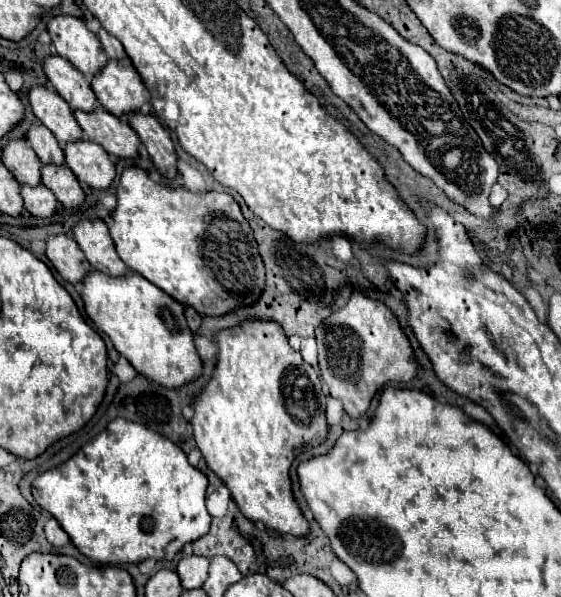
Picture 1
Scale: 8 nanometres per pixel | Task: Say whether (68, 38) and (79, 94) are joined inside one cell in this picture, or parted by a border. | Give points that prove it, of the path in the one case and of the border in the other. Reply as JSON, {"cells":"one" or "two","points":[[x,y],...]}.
{"cells":"two","points":[[54,53],[65,57],[80,73],[90,77]]}

